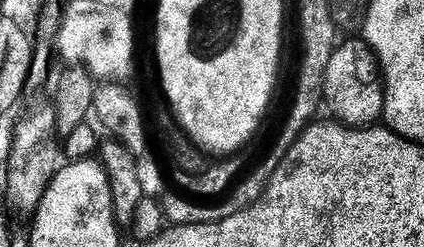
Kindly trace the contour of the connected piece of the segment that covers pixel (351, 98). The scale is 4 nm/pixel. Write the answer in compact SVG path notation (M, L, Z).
M343 41L334 51L328 72L324 76L324 106L331 110L333 117L343 126L351 128L370 128L379 121L384 112L386 87L378 55L366 45L365 41Z

